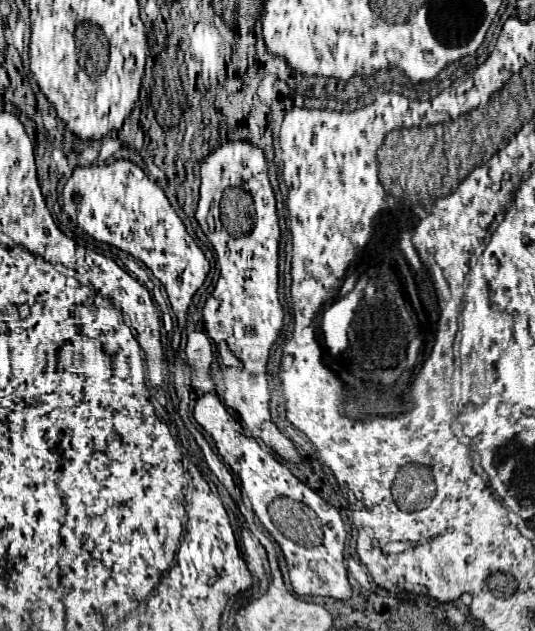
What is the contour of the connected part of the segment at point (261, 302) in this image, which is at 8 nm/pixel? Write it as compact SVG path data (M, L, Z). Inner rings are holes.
M228 141L202 161L200 173L202 173L202 187L196 209L196 221L200 223L208 241L212 243L216 251L216 261L220 265L218 283L204 305L206 333L214 343L226 343L230 353L242 363L242 369L222 369L226 383L224 401L228 407L238 411L244 425L254 435L258 435L270 449L274 449L282 459L290 463L304 463L304 457L294 447L294 443L286 435L282 435L278 427L272 423L270 405L268 405L270 391L266 379L266 363L268 363L270 347L280 337L280 329L284 325L282 321L284 313L278 301L280 227L278 227L274 191L268 181L268 161L260 147L254 147L248 141ZM220 197L222 197L224 227L220 223Z

